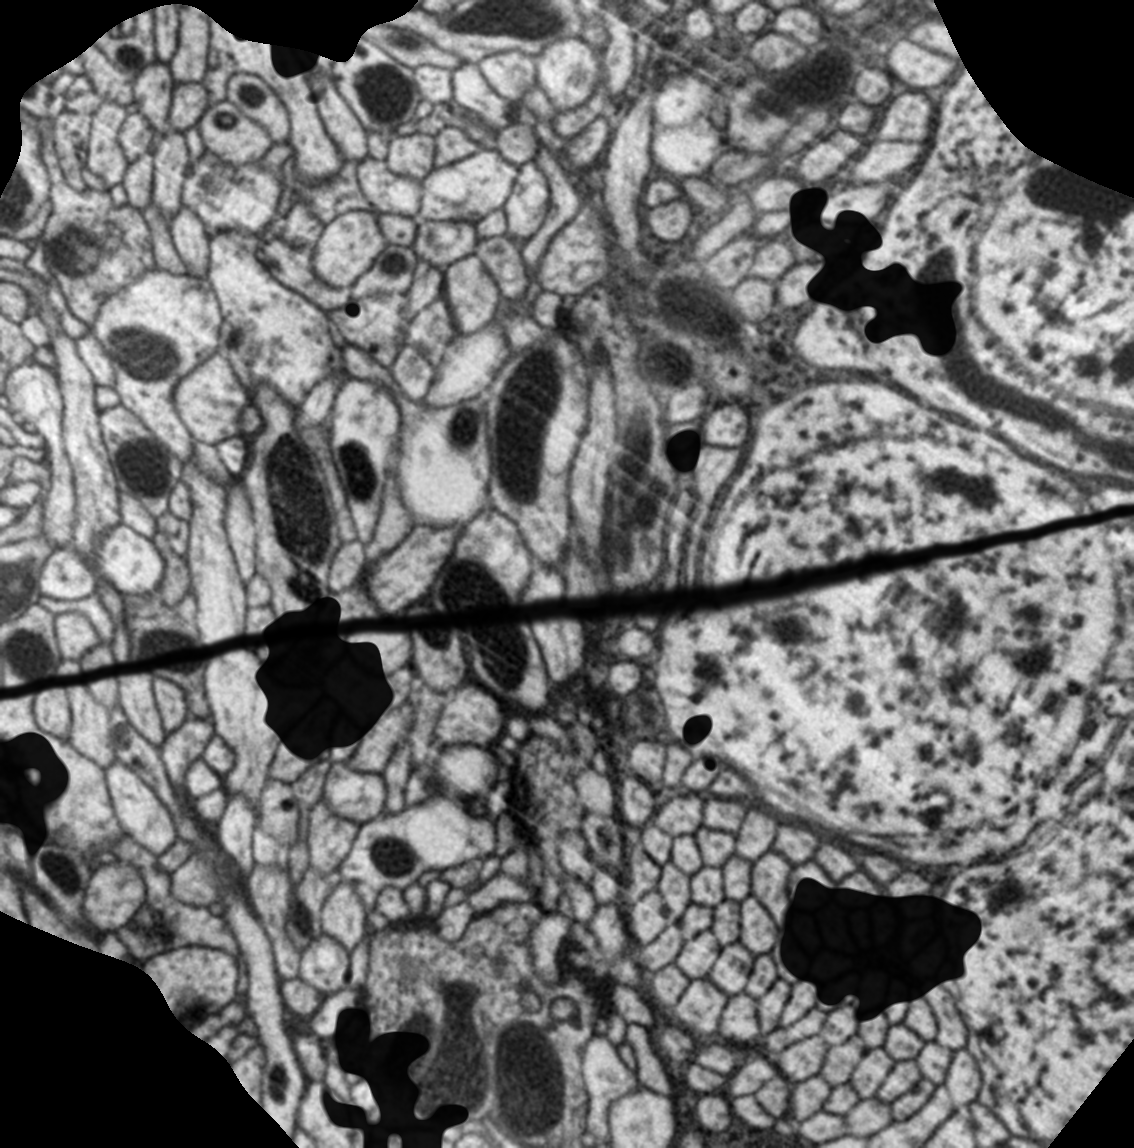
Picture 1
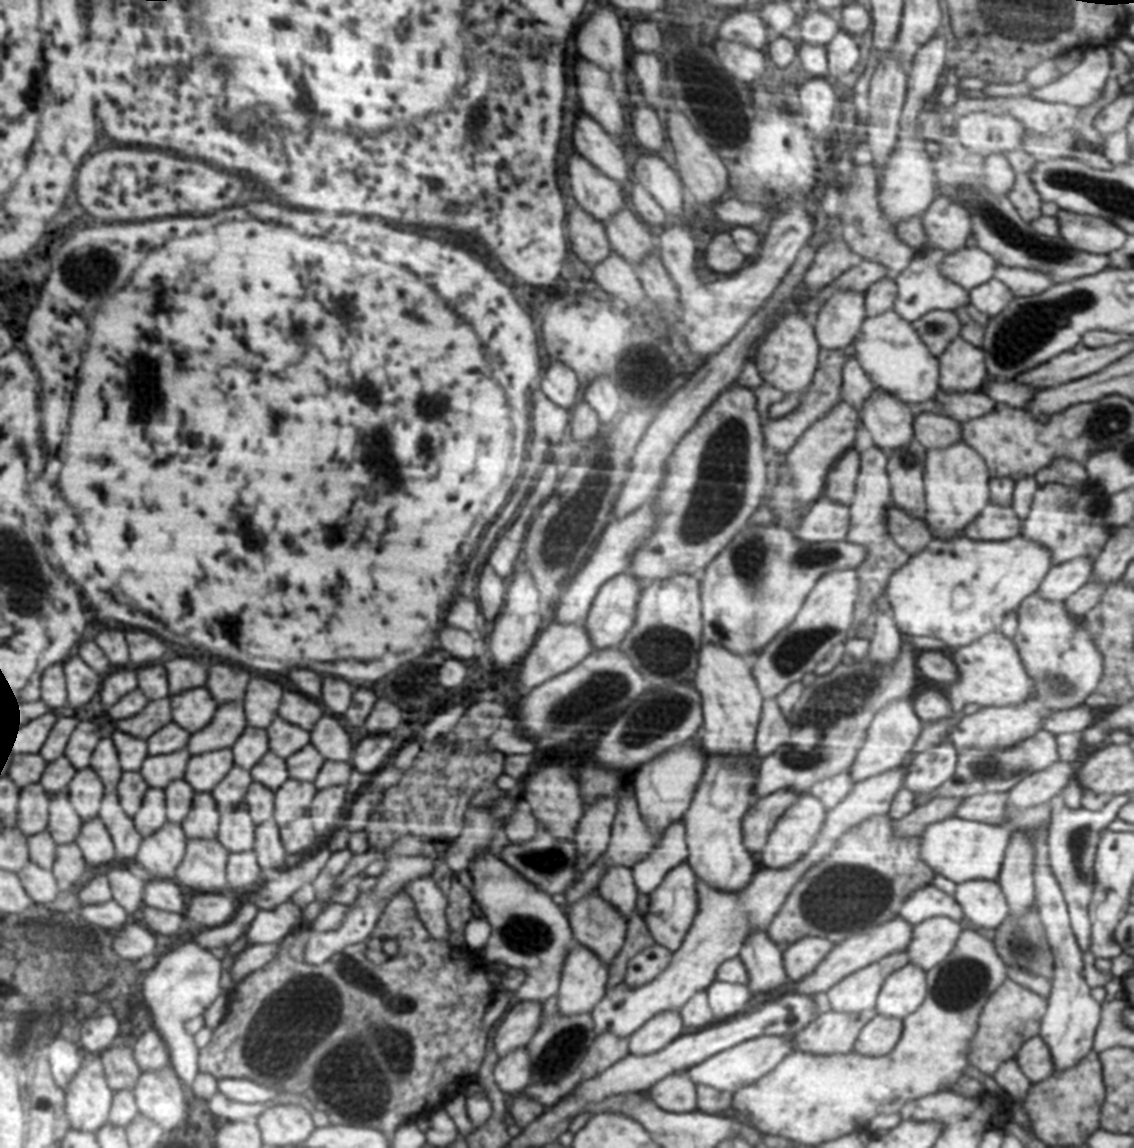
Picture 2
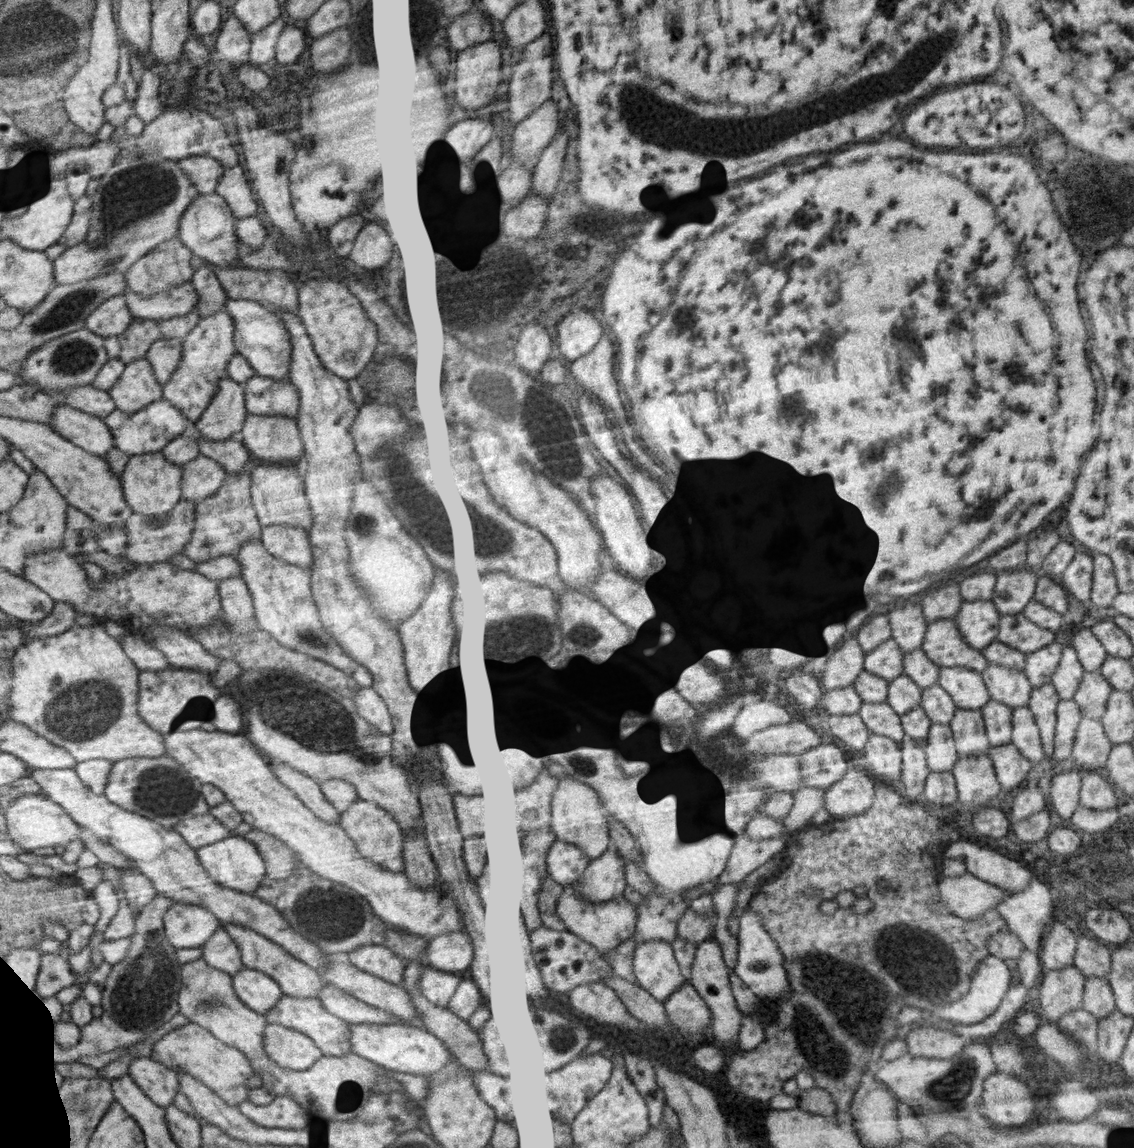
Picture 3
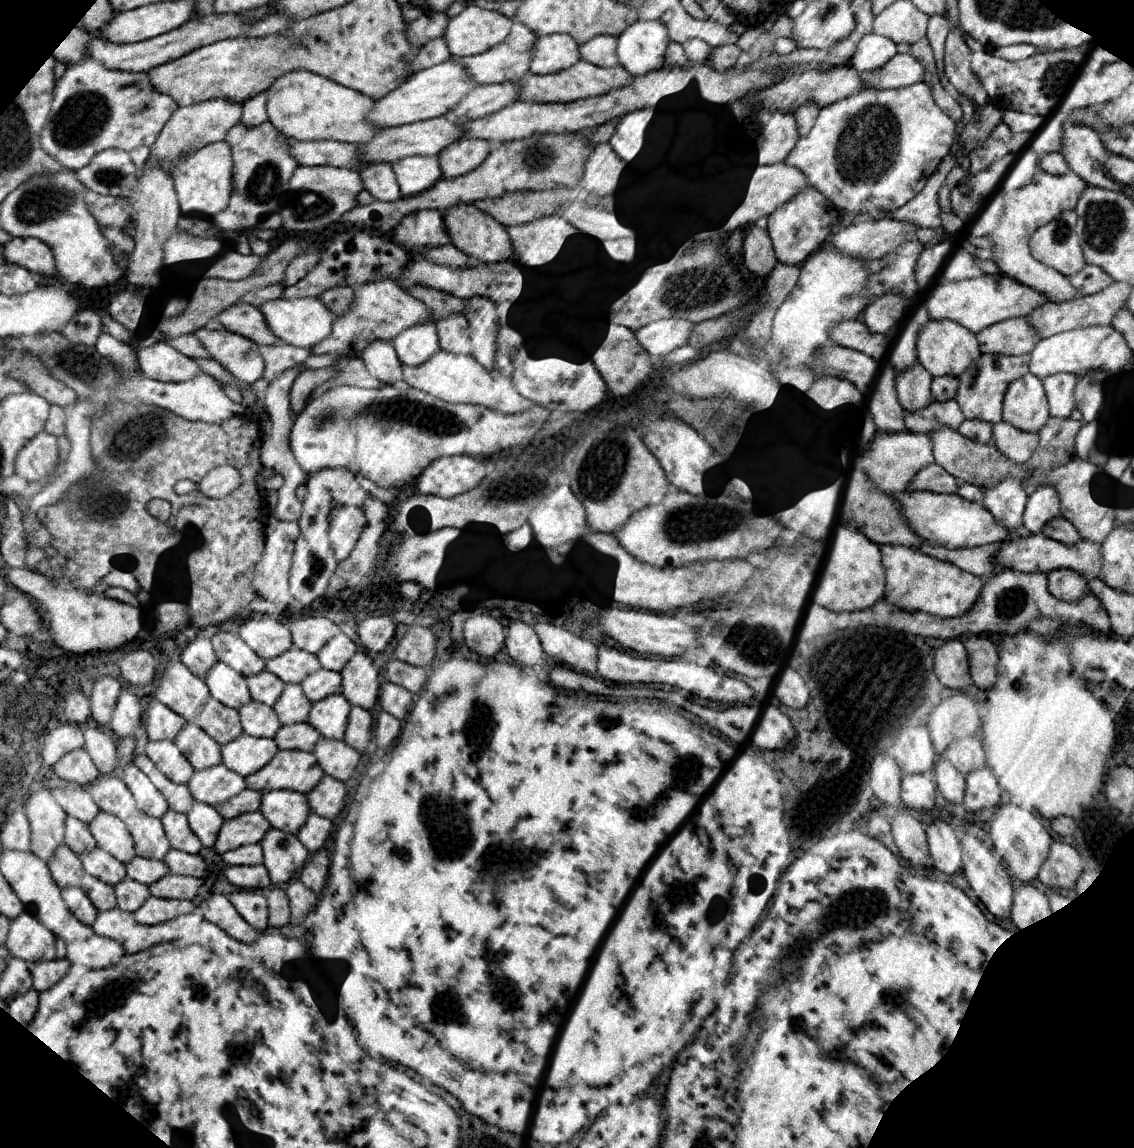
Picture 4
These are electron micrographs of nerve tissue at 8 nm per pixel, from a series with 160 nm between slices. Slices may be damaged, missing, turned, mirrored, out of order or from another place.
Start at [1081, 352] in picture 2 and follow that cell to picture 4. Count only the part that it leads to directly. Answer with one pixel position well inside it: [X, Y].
[1016, 338]

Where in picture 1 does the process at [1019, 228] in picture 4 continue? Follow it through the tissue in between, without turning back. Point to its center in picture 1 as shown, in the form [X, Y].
[245, 198]

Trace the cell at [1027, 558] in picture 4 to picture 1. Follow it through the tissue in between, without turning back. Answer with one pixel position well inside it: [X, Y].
[567, 71]

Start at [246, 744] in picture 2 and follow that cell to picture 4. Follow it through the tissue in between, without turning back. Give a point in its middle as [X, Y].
[302, 736]

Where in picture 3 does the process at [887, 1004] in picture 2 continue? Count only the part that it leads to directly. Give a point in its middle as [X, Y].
[261, 992]

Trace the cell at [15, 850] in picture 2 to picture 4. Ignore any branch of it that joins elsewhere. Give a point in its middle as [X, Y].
[65, 867]

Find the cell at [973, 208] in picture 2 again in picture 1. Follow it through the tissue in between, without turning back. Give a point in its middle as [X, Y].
[526, 13]

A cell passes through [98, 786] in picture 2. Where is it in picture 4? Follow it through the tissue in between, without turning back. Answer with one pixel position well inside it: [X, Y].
[149, 841]

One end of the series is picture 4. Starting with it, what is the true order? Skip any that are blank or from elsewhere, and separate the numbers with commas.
4, 3, 1, 2

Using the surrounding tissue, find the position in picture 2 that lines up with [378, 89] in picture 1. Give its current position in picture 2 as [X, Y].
[1028, 330]

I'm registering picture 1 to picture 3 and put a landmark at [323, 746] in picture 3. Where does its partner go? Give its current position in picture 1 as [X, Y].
[286, 547]

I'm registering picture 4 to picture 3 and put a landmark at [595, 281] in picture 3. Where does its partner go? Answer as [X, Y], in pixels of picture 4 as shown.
[786, 763]

